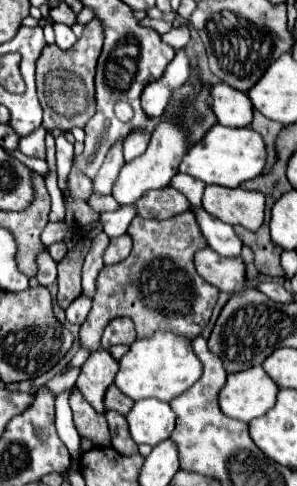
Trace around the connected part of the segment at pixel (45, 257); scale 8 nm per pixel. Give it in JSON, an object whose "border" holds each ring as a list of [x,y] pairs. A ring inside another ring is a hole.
{"border":[[[46,250],[42,252],[42,256],[38,258],[38,262],[40,262],[40,268],[38,268],[36,280],[42,286],[49,286],[57,279],[57,263],[50,258],[50,254]]]}

